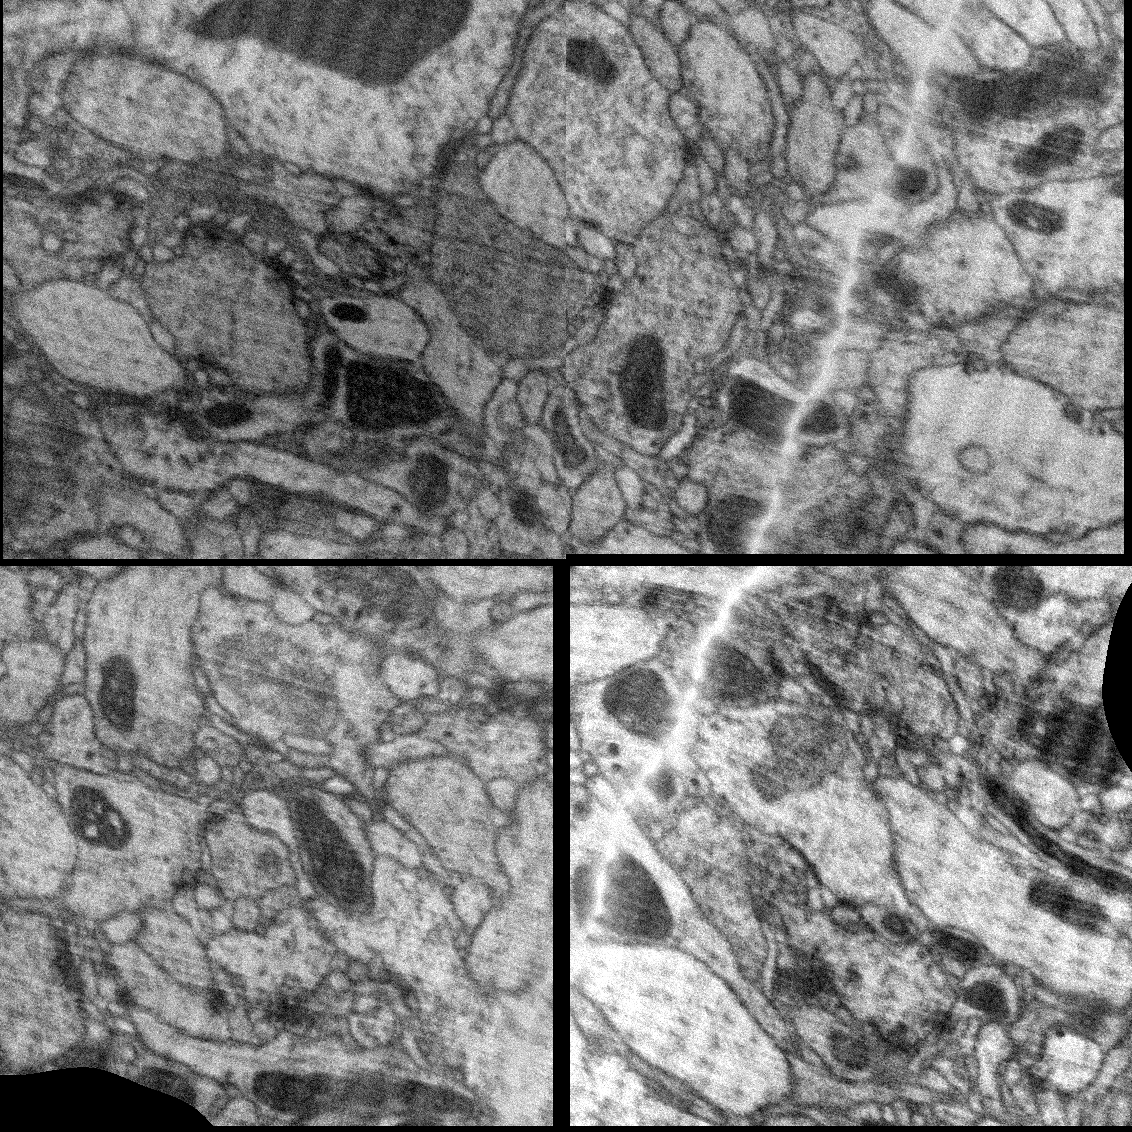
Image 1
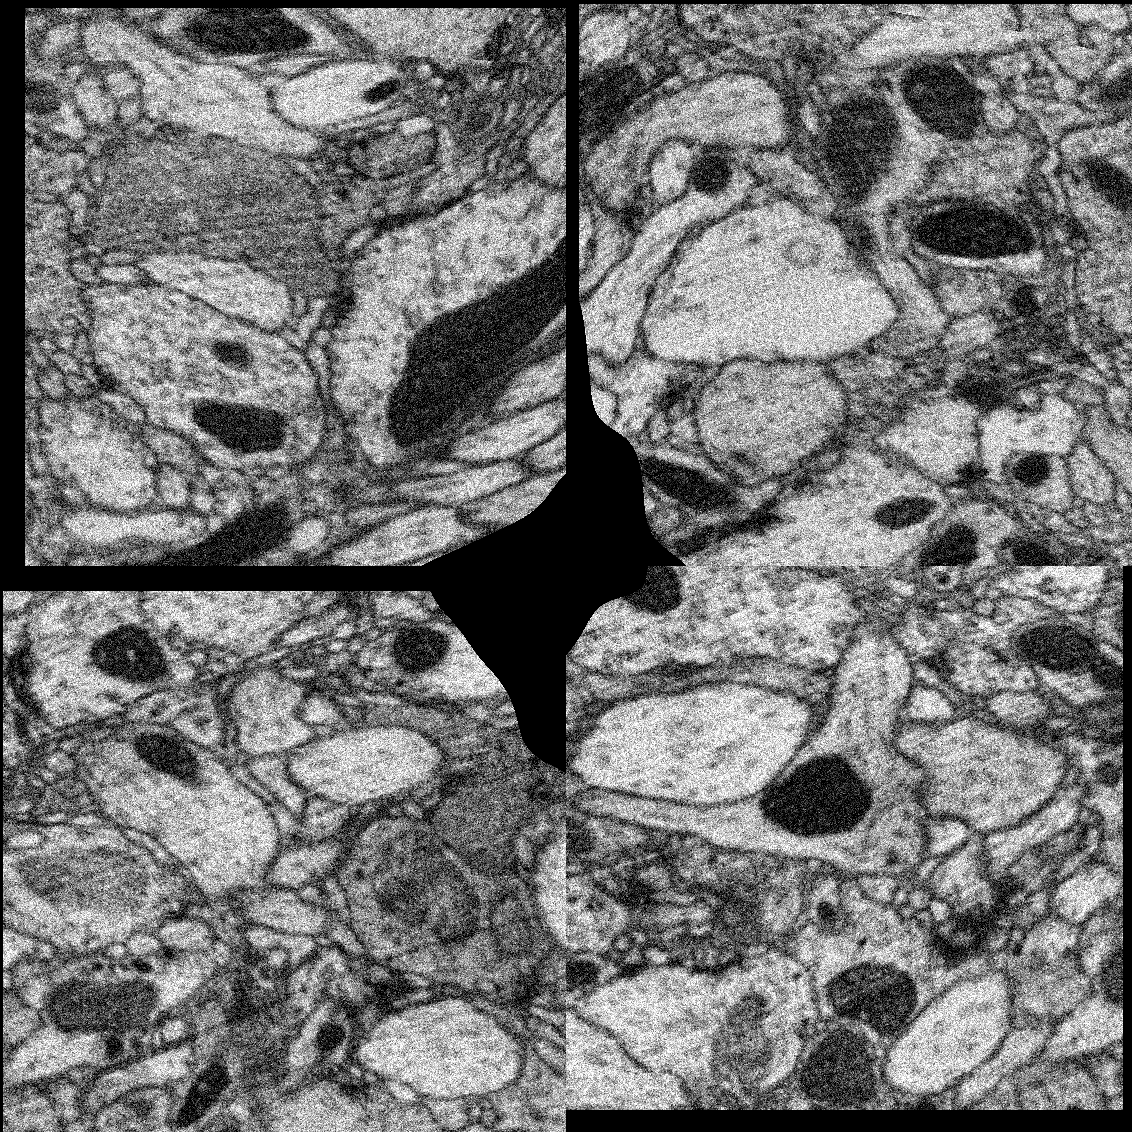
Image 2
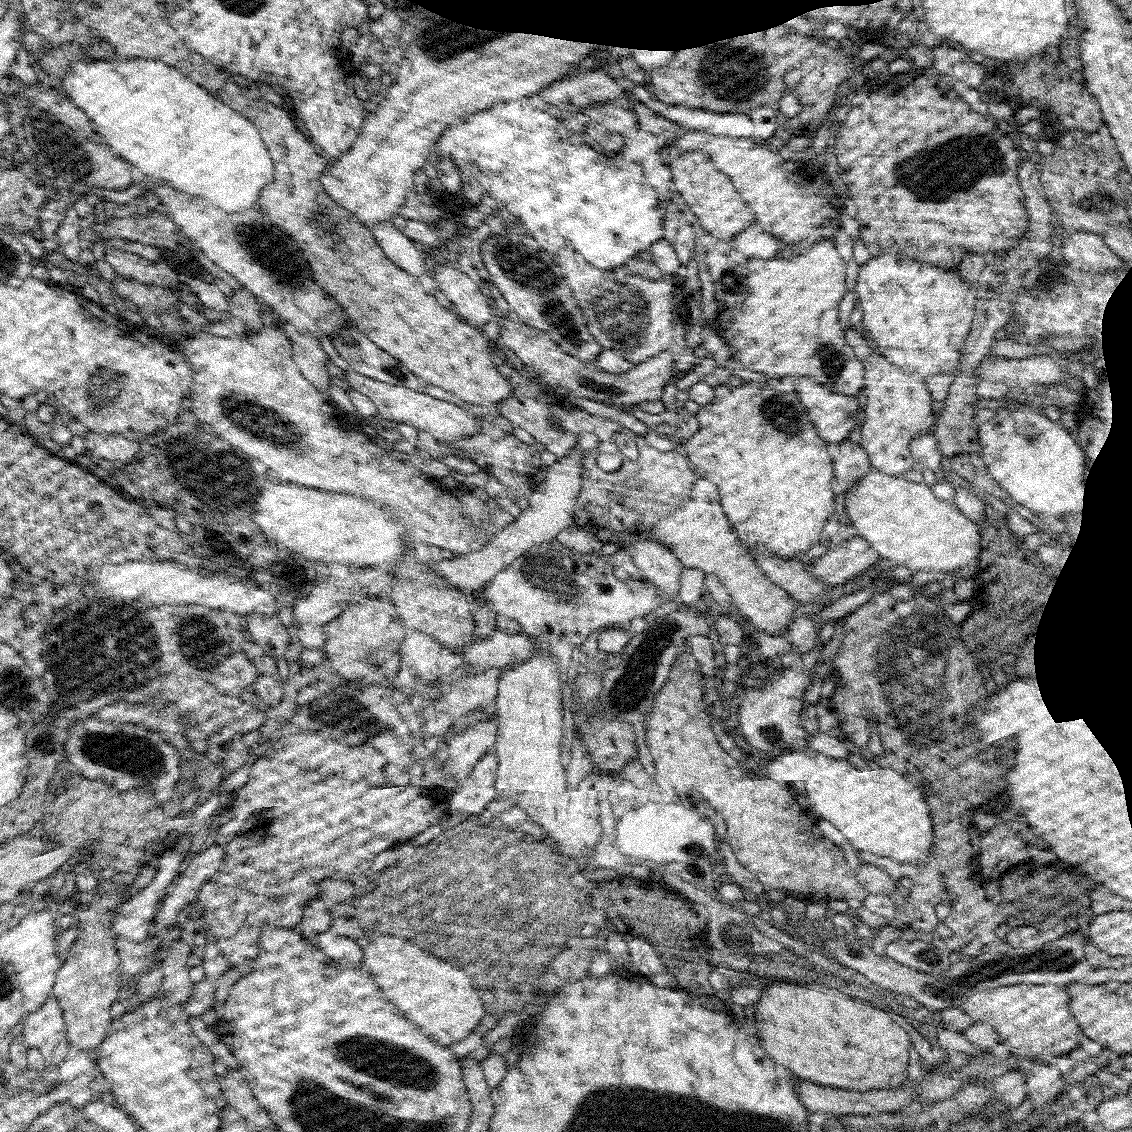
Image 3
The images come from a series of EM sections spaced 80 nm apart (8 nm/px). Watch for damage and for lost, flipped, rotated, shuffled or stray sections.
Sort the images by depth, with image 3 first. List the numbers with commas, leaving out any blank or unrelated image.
3, 2, 1

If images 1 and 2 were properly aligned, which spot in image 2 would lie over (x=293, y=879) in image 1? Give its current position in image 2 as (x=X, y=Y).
(x=1106, y=623)

